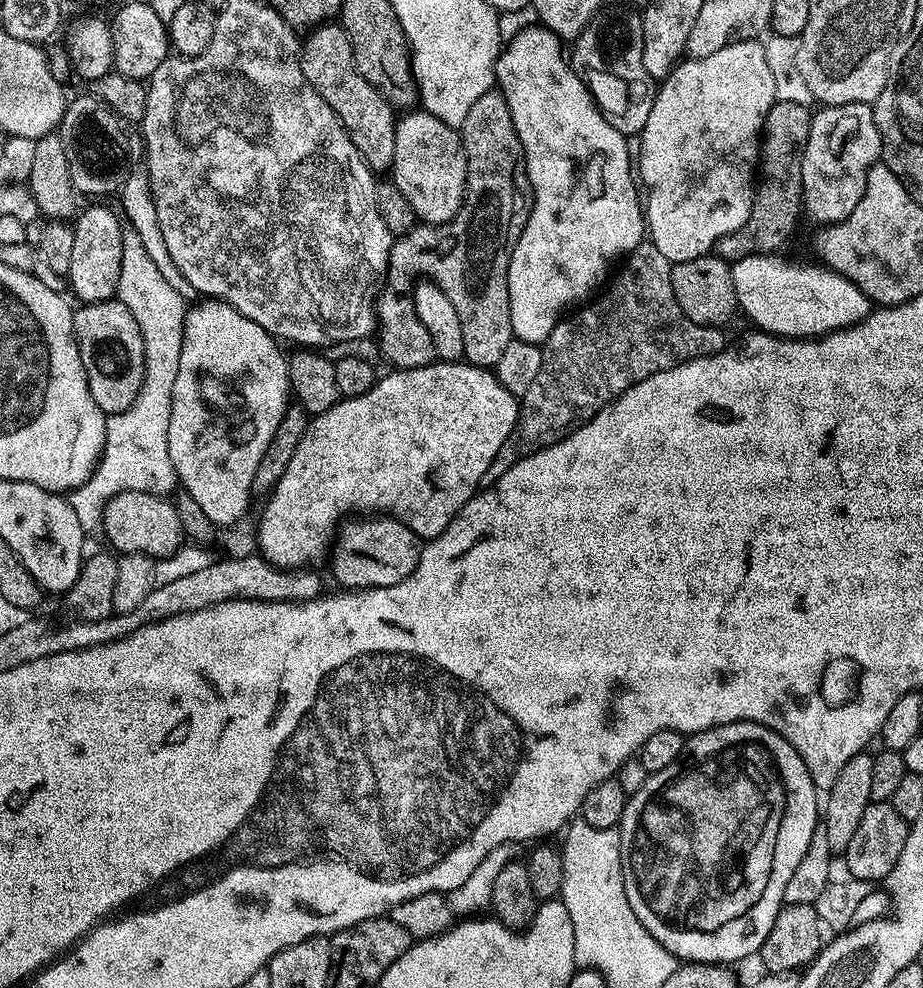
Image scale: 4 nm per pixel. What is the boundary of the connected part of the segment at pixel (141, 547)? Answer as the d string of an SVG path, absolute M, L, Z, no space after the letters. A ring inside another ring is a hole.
M126 492L112 496L104 508L103 532L117 553L140 552L151 556L153 561L174 555L186 540L184 524L178 518L171 499L154 493Z

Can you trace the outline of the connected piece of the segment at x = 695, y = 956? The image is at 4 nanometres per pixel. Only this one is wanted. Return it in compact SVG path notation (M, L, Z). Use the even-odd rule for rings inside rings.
M739 720L737 724L717 724L715 728L706 729L703 734L689 735L684 752L672 763L672 767L649 775L642 790L629 795L618 825L626 898L632 904L634 914L638 914L642 926L646 926L650 934L656 936L658 942L662 942L666 950L670 950L670 954L674 954L680 962L732 966L735 965L735 960L744 960L751 952L752 955L759 953L761 944L768 937L768 928L774 926L778 906L784 904L786 882L790 882L794 870L798 870L798 862L802 862L802 854L806 854L810 838L814 838L814 830L818 826L816 796L818 790L798 750L794 750L786 738L760 724Z

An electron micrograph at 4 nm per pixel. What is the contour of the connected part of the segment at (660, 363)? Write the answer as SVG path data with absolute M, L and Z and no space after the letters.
M650 242L640 243L634 251L628 253L623 264L624 269L617 276L615 273L611 277L610 283L595 299L576 310L581 312L573 311L561 318L544 341L542 370L538 370L538 378L530 382L530 390L526 390L526 394L519 401L520 416L516 419L516 429L506 438L494 462L490 462L486 474L482 474L481 489L492 488L494 482L498 482L498 478L506 474L506 470L510 470L510 466L540 448L548 448L558 443L575 428L583 426L587 420L593 420L611 400L617 400L631 384L642 382L656 372L673 368L687 360L712 356L726 347L726 340L720 333L723 331L719 327L699 324L686 318L682 306L678 306L678 298L674 298L673 263L666 258L666 254L662 254L662 250L658 250L658 246Z

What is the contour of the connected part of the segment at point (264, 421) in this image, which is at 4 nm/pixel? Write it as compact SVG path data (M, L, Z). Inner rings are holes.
M211 298L203 302L196 302L184 313L184 337L182 338L182 358L178 358L178 378L174 378L174 394L170 406L170 430L168 431L168 445L170 446L170 462L174 462L176 479L179 487L202 506L206 518L217 526L223 524L236 524L244 516L248 508L248 499L254 496L252 483L255 478L255 471L258 470L258 462L266 452L270 440L274 438L275 430L282 422L284 412L290 405L290 385L288 382L288 356L280 353L281 345L272 337L266 329L258 326L250 318L246 318L238 310L234 310L228 304Z

